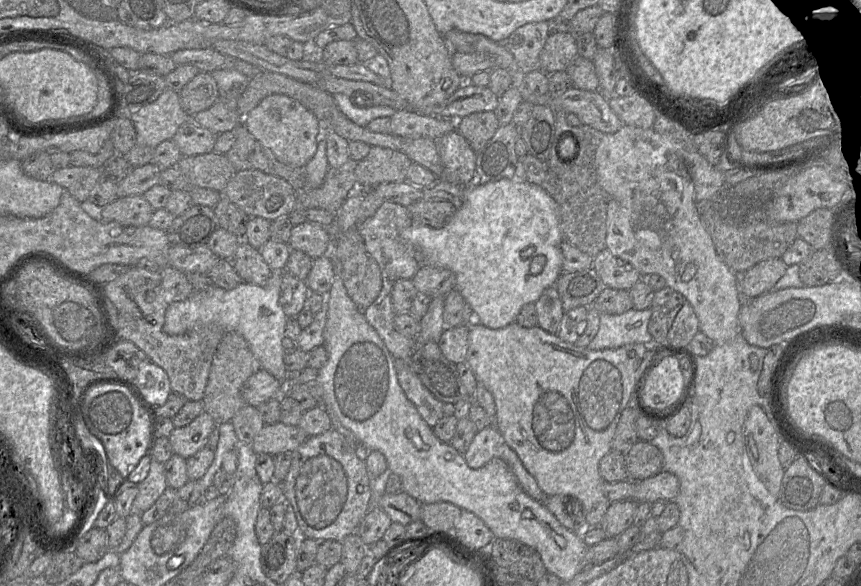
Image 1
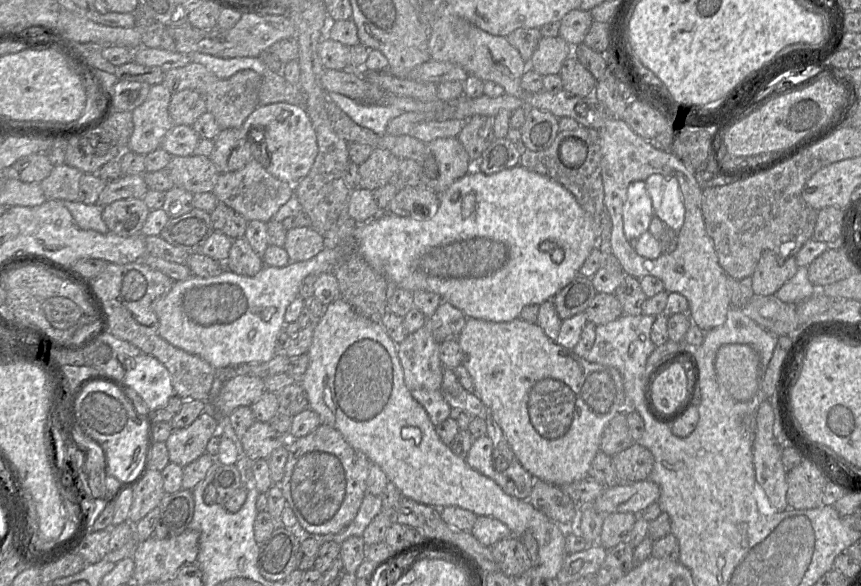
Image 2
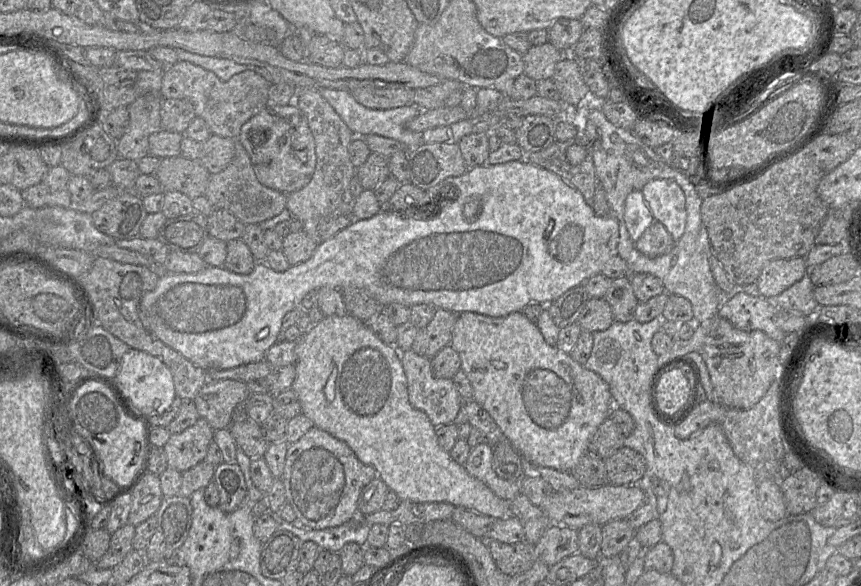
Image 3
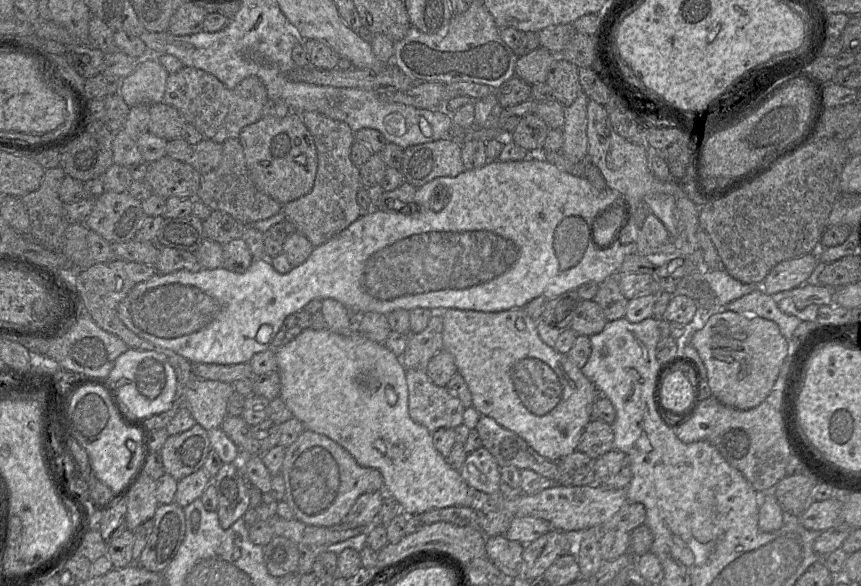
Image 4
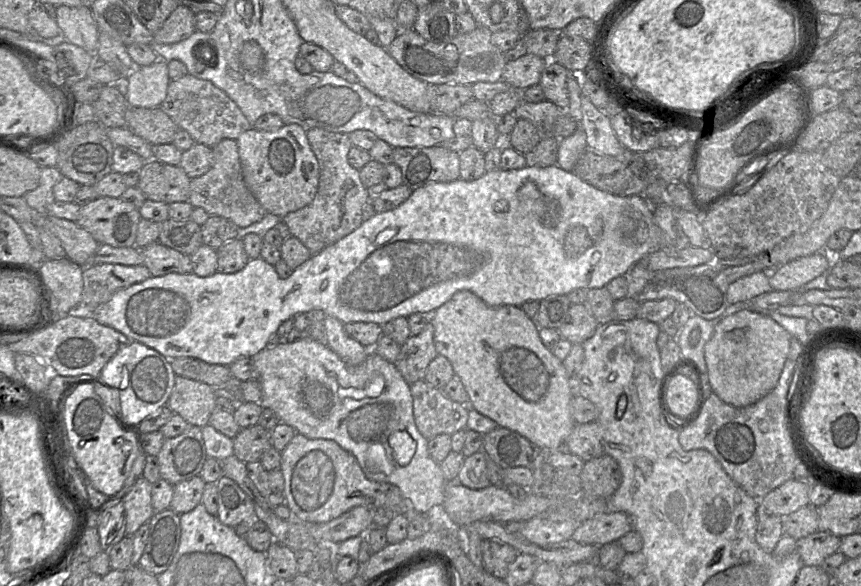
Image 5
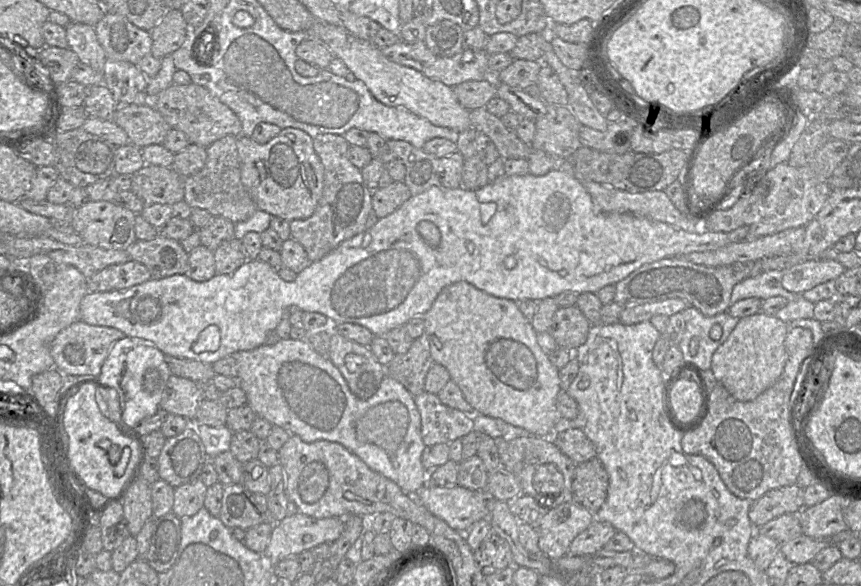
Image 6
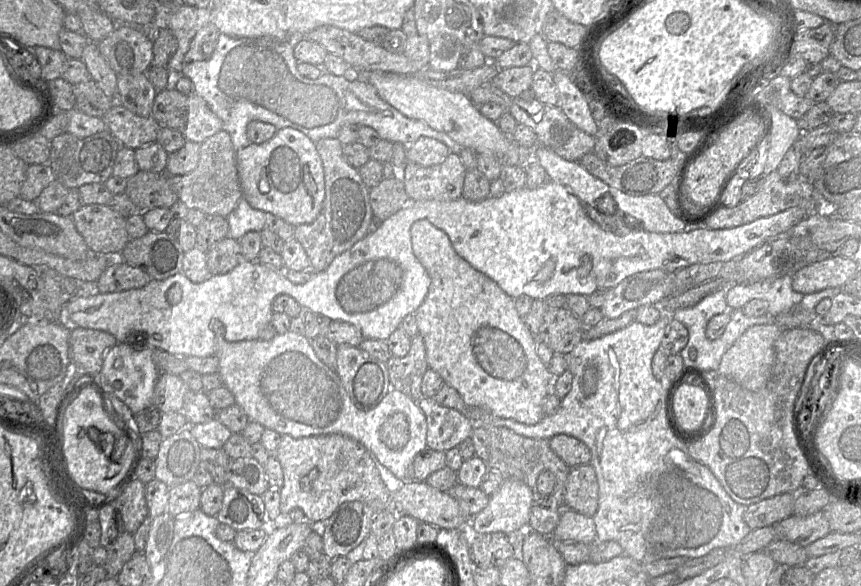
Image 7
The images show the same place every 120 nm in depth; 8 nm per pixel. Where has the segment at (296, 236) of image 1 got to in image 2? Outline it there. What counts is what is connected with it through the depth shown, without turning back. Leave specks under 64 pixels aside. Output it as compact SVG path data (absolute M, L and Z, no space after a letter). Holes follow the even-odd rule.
M295 227L287 231L284 249L291 262L310 260L324 248L324 237L312 227Z

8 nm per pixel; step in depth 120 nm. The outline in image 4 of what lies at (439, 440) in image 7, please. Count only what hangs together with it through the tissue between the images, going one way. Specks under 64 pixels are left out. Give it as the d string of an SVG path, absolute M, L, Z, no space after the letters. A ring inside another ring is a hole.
M406 369L408 411L413 421L431 433L463 423L464 406L445 386L434 384L426 371Z

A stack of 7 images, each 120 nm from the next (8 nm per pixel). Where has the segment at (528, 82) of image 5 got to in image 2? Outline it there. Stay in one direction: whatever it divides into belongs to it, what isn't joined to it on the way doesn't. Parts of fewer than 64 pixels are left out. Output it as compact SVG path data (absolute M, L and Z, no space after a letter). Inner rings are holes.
M560 36L542 37L539 41L527 69L534 69L542 76L559 74L563 62L573 53L573 47Z

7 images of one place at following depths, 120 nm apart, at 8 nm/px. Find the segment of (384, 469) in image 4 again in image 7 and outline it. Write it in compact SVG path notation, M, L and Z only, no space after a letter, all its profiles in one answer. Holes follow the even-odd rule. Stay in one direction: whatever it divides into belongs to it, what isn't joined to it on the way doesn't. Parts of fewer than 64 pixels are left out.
M288 331L276 334L269 341L244 340L228 342L217 338L215 355L219 360L218 374L222 386L234 396L235 404L240 406L250 421L261 424L281 435L293 438L325 434L342 434L362 443L385 468L399 480L410 479L410 467L415 456L427 447L427 422L418 402L406 394L391 389L372 409L361 410L351 401L336 371L324 364L314 352L310 339Z

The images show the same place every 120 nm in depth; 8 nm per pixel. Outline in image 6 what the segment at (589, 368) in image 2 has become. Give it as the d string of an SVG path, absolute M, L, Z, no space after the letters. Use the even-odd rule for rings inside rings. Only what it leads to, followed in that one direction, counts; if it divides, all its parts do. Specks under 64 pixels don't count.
M459 281L442 289L431 308L423 315L423 319L425 324L424 332L428 336L430 353L433 361L444 366L448 370L451 379L459 386L465 399L472 406L474 414L501 419L508 424L525 429L531 436L552 438L554 427L561 418L557 409L557 396L561 391L559 377L560 369L555 367L551 363L549 356L542 351L537 342L537 333L534 330L531 321L525 318L515 301L492 296L466 281Z

